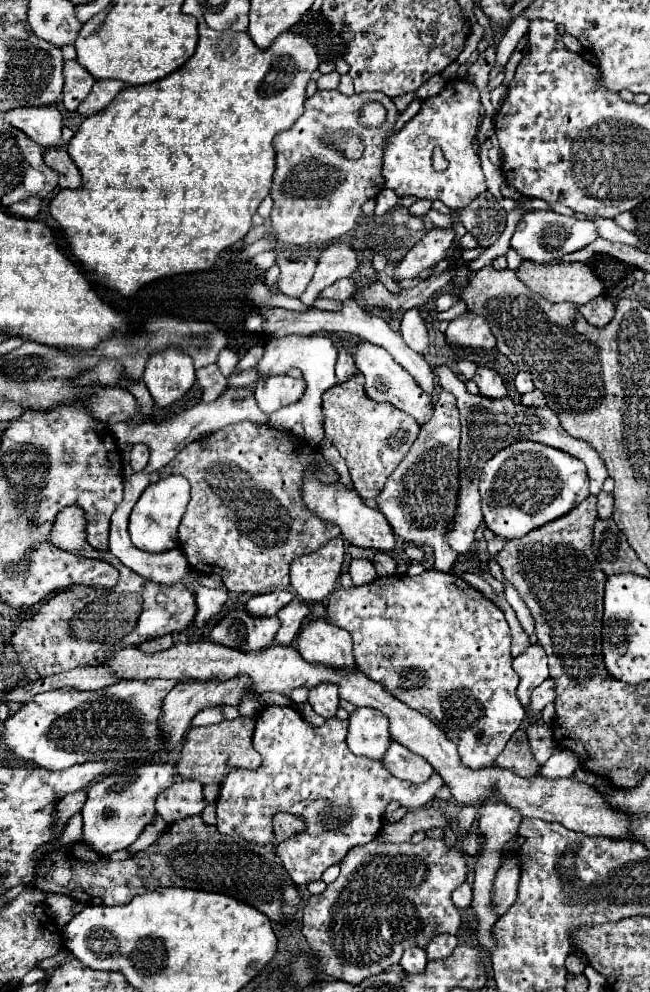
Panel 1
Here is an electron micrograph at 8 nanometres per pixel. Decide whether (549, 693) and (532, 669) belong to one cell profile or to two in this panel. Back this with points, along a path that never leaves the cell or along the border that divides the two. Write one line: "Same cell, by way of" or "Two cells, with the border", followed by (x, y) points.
Two cells, with the border (527, 711), (530, 709), (533, 691), (538, 689), (538, 686), (541, 686), (542, 682), (549, 677)

